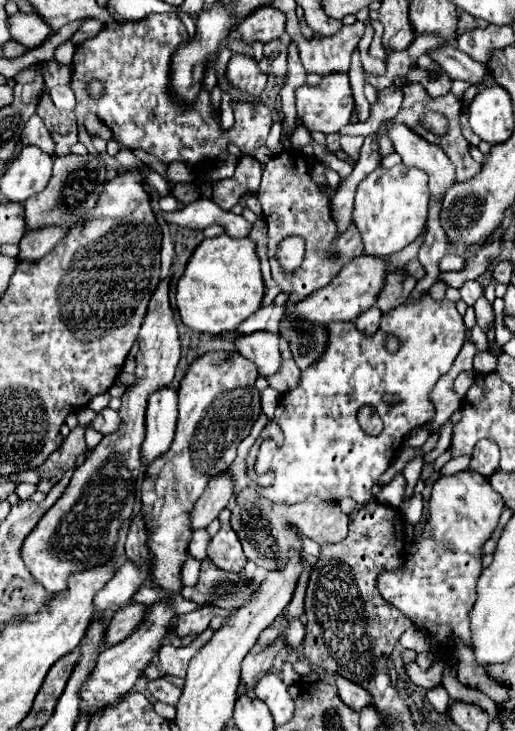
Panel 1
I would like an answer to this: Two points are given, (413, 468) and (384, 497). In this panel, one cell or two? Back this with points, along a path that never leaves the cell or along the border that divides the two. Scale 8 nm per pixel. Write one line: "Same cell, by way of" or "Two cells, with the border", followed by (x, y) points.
Two cells, with the border (402, 474), (404, 476), (404, 479), (406, 480), (406, 489), (404, 491), (402, 502)

